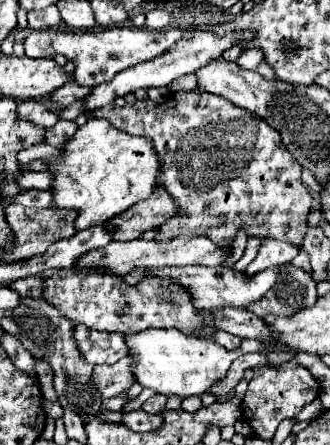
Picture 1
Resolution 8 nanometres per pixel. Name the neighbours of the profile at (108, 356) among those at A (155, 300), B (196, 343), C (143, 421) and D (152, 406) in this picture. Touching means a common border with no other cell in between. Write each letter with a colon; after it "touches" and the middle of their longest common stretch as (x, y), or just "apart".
A: touches (99, 330)
B: touches (126, 345)
C: apart
D: apart

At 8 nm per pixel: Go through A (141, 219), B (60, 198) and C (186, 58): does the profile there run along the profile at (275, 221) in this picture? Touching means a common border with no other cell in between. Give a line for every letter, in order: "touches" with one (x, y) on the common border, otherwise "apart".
A: touches (172, 200)
B: touches (136, 136)
C: touches (102, 107)

